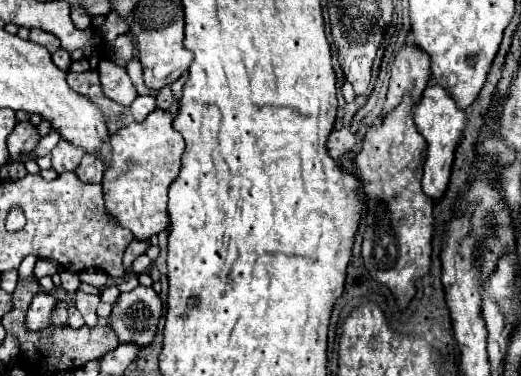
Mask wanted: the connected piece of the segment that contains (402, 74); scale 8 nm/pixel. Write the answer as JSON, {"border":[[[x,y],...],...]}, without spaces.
{"border":[[[404,45],[392,63],[388,95],[380,119],[384,119],[384,115],[388,115],[402,101],[404,93],[410,93],[414,97],[414,103],[418,103],[428,85],[428,77],[430,77],[428,55],[424,51],[418,51],[418,47]]]}

